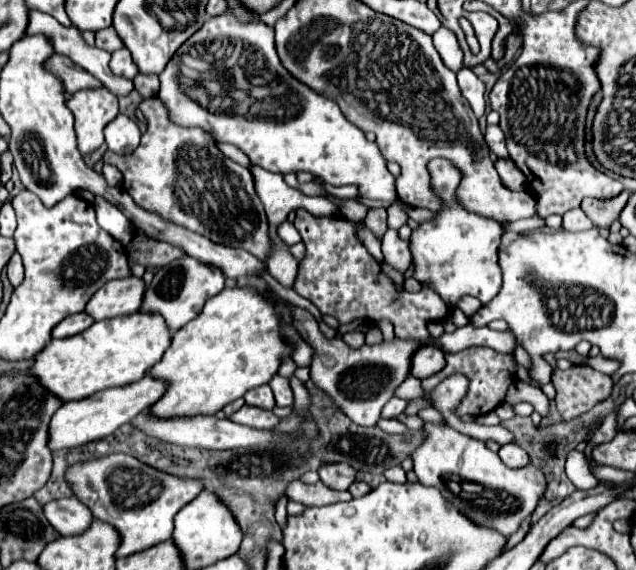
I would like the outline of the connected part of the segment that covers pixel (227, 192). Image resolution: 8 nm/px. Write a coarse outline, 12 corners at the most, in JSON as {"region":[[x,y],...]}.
{"region":[[157,97],[129,155],[103,153],[163,221],[267,253],[249,169]]}

